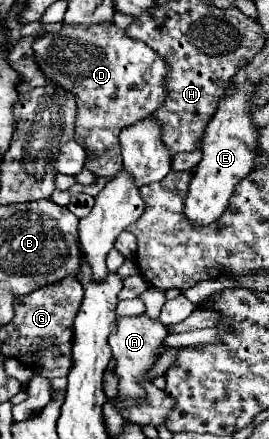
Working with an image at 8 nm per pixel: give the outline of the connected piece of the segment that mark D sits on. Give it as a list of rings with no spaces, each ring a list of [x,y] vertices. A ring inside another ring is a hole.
[[[115,23],[93,27],[63,25],[57,33],[45,33],[33,41],[39,69],[57,87],[73,93],[77,101],[75,141],[91,155],[85,169],[95,177],[115,175],[121,169],[119,133],[149,117],[165,99],[165,75],[169,67],[143,41],[133,41]]]

